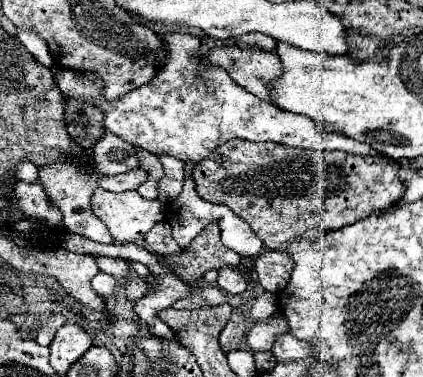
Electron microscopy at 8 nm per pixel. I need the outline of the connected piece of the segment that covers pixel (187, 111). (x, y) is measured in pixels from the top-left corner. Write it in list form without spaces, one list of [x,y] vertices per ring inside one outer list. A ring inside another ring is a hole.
[[[180,32],[166,34],[166,42],[168,42],[166,46],[170,52],[168,62],[156,72],[152,82],[132,90],[118,102],[106,102],[102,98],[102,94],[100,94],[102,82],[96,74],[78,74],[74,70],[62,70],[58,76],[58,88],[64,94],[64,98],[82,100],[82,102],[88,102],[90,106],[102,110],[104,130],[120,136],[122,140],[126,140],[130,144],[140,146],[152,154],[176,156],[184,164],[202,162],[204,158],[208,158],[208,154],[212,154],[212,150],[220,148],[220,144],[228,142],[230,138],[244,138],[244,140],[252,140],[252,142],[270,140],[270,142],[278,142],[278,144],[286,144],[286,146],[294,146],[294,148],[312,148],[312,150],[342,150],[342,152],[358,154],[358,156],[382,156],[380,152],[372,150],[372,146],[368,146],[366,142],[356,142],[354,138],[344,138],[342,134],[336,134],[336,132],[324,134],[324,132],[316,130],[316,124],[310,122],[310,118],[304,118],[302,114],[292,114],[292,112],[280,110],[278,106],[268,104],[268,102],[260,100],[258,96],[246,92],[224,70],[204,64],[204,58],[198,54],[200,42],[196,36],[180,34]]]

